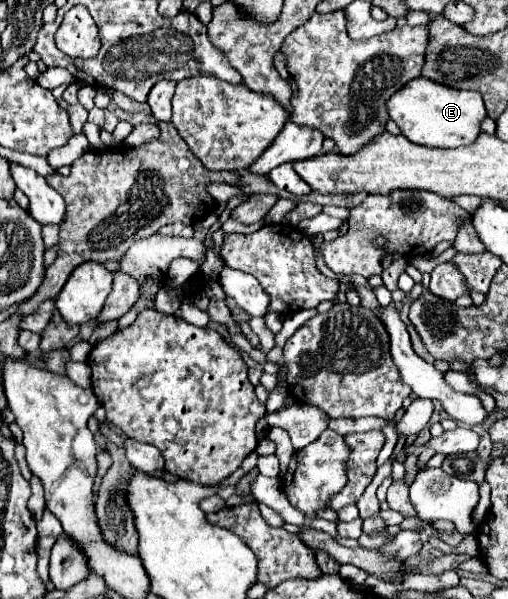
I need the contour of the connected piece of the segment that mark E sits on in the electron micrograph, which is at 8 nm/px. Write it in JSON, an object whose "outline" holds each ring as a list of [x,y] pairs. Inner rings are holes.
{"outline":[[[421,76],[391,96],[389,116],[401,128],[401,134],[413,144],[429,148],[459,148],[477,140],[481,134],[481,122],[487,118],[487,112],[479,92],[455,90]]]}

